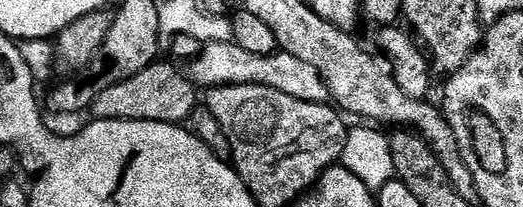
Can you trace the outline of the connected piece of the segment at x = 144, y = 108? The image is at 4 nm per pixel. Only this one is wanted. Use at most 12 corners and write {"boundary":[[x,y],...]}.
{"boundary":[[158,60],[99,92],[102,122],[188,123],[198,87]]}

